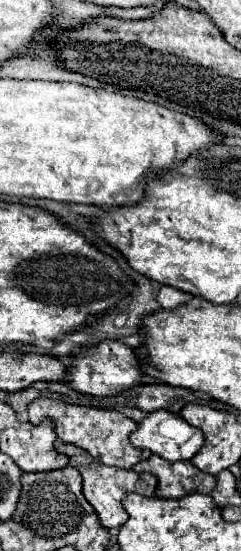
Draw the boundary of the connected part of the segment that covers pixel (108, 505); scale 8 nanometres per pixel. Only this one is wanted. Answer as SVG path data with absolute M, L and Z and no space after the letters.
M59 442L57 444L57 452L63 452L69 456L71 466L75 466L81 476L83 476L83 496L87 498L87 502L97 510L99 520L105 528L119 528L127 522L127 512L121 504L121 500L125 498L125 494L137 492L137 494L145 494L145 496L153 496L155 488L157 488L157 480L149 474L137 474L133 470L121 470L121 468L113 468L113 466L105 466L99 460L93 460L85 450L73 446L73 444L65 444Z

